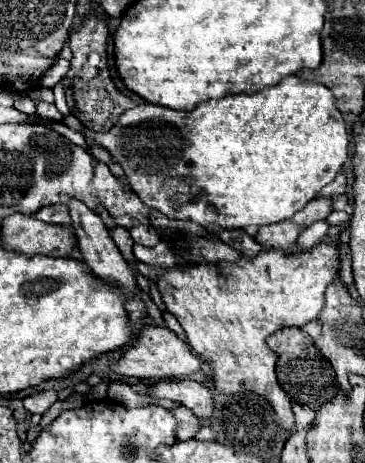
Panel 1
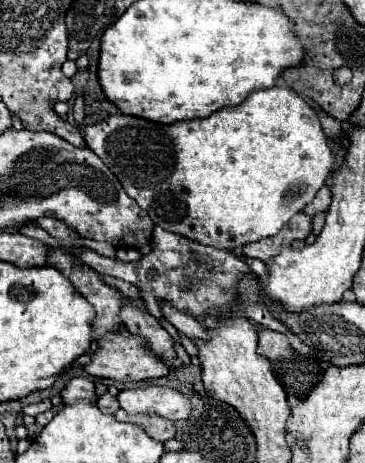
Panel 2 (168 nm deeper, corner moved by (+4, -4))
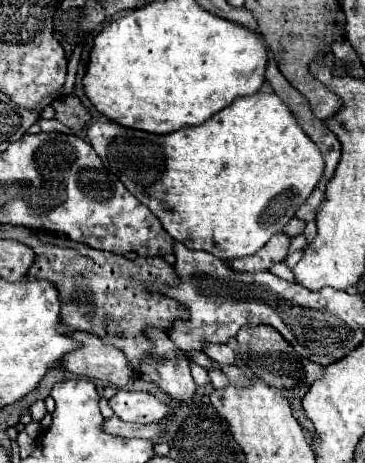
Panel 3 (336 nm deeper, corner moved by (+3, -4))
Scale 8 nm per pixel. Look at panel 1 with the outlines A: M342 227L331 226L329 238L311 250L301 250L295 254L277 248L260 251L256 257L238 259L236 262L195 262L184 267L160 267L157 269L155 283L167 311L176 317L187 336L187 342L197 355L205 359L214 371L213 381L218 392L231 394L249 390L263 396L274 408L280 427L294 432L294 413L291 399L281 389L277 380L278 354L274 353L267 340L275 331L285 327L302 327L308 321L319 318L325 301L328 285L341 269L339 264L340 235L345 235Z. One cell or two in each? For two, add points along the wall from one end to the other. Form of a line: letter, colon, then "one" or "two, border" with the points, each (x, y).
A: one

